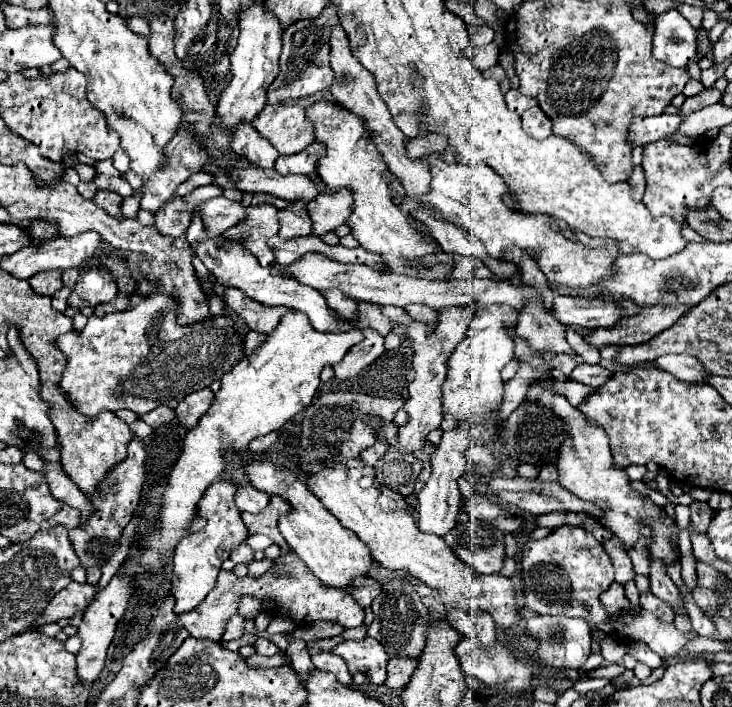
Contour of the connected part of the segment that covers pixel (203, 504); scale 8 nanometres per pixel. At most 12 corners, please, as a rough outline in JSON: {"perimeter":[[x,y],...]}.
{"perimeter":[[237,482],[199,500],[207,526],[173,556],[175,612],[213,588],[223,560],[247,540]]}

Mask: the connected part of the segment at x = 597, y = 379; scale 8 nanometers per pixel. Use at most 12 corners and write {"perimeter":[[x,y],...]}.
{"perimeter":[[579,364],[569,380],[601,386],[609,370]]}

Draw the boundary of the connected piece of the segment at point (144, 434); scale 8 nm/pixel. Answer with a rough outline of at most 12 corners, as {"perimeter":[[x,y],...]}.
{"perimeter":[[142,420],[130,425],[131,431],[139,438],[153,437],[155,431]]}

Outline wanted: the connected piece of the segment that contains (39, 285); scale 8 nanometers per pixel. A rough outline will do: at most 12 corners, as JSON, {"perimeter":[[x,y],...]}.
{"perimeter":[[37,272],[29,278],[41,296],[53,296],[63,288],[61,272]]}

